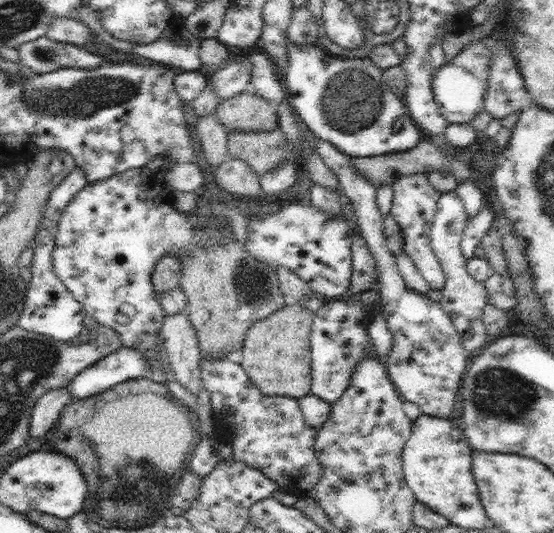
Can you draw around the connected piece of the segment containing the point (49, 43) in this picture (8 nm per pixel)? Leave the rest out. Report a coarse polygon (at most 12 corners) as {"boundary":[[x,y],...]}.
{"boundary":[[47,36],[19,45],[33,73],[93,69],[97,54]]}

